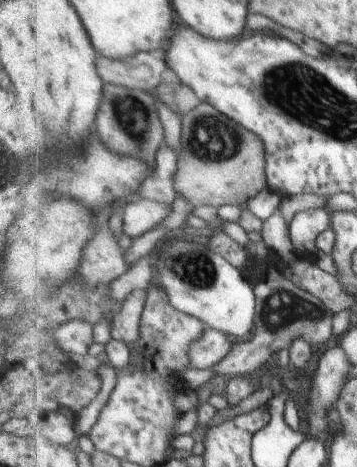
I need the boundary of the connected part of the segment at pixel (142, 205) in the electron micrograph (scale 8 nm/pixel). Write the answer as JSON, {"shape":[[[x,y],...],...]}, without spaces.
{"shape":[[[147,199],[128,203],[121,211],[124,233],[130,239],[138,239],[158,226],[158,223],[162,223],[170,213],[172,213],[172,204],[168,203]]]}

